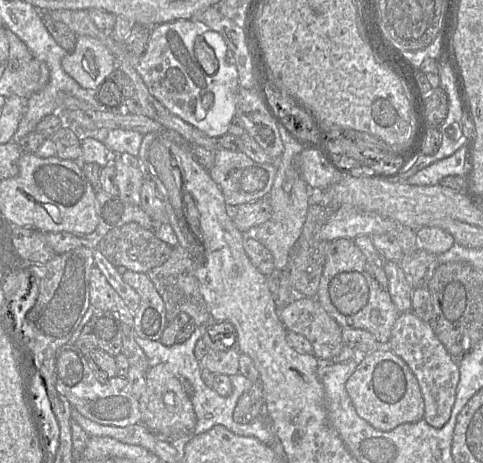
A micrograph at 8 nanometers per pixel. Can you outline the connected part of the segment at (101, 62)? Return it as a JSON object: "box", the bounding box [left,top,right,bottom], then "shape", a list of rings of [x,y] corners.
{"box":[61,36,114,90],"shape":[[[77,36],[74,51],[63,57],[61,65],[82,88],[96,90],[113,72],[114,55],[100,40]]]}

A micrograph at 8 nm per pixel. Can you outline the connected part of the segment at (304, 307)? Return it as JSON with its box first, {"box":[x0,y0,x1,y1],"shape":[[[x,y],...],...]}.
{"box":[279,296,342,361],"shape":[[[297,296],[292,302],[281,307],[279,318],[287,331],[307,338],[312,344],[312,354],[319,361],[330,361],[342,350],[341,327],[331,318],[315,298]]]}

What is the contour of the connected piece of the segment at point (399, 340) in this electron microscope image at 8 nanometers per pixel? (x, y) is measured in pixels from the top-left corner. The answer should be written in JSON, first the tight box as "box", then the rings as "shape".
{"box":[388,311,460,428],"shape":[[[412,311],[399,314],[391,332],[388,349],[400,357],[416,376],[424,398],[424,419],[426,422],[434,428],[442,428],[451,416],[456,399],[456,389],[460,375],[457,361],[449,355],[429,323],[422,321]]]}

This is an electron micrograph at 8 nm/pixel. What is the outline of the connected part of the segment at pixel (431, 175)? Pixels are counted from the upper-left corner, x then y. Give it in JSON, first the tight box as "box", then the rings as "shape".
{"box":[407,145,466,186],"shape":[[[463,145],[451,156],[434,162],[407,179],[410,185],[434,186],[451,175],[462,176],[465,171],[466,148]]]}

